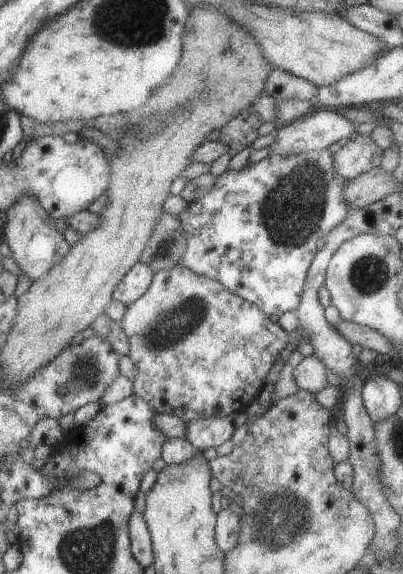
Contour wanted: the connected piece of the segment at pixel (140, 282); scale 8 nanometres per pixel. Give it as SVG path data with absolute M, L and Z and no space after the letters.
M140 262L133 264L132 268L129 268L120 282L116 284L116 288L112 292L112 299L129 305L146 292L154 276L156 273L152 272L146 264L140 264Z

